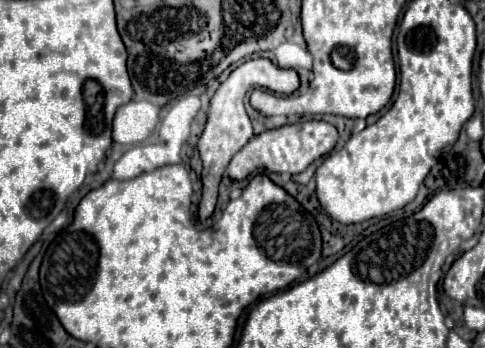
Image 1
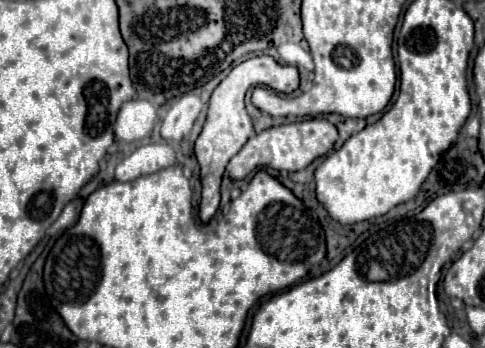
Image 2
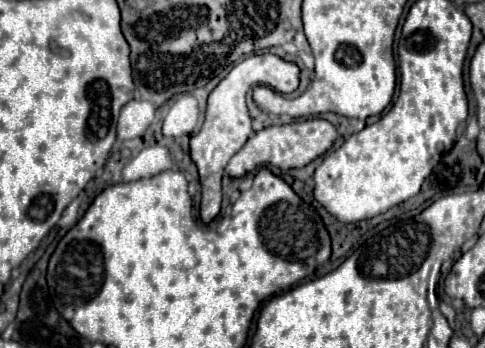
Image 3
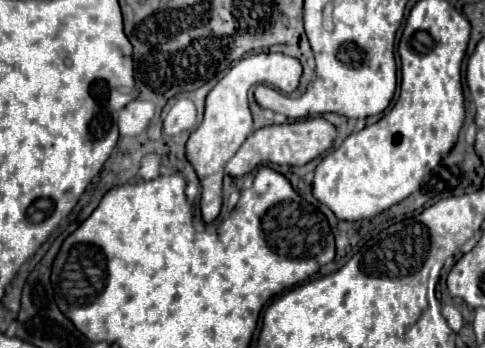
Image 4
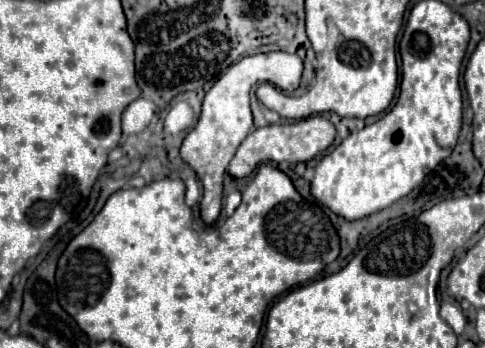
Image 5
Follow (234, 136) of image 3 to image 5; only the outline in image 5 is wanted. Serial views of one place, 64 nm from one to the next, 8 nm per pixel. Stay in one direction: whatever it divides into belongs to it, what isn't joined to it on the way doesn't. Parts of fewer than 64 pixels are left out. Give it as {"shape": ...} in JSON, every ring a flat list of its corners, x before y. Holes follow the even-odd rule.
{"shape":[[260,52,254,56,244,56,240,62,229,66,220,74,214,86,206,92,200,118,180,146,182,160,196,172,198,180,204,186,204,198,200,202,200,218,204,224,216,222,222,208,222,180,228,164,236,154,238,146,242,144,242,140,254,128,248,102,250,88,260,82,270,82,280,90,292,92,298,88,300,76,302,76,302,60,298,54]]}

